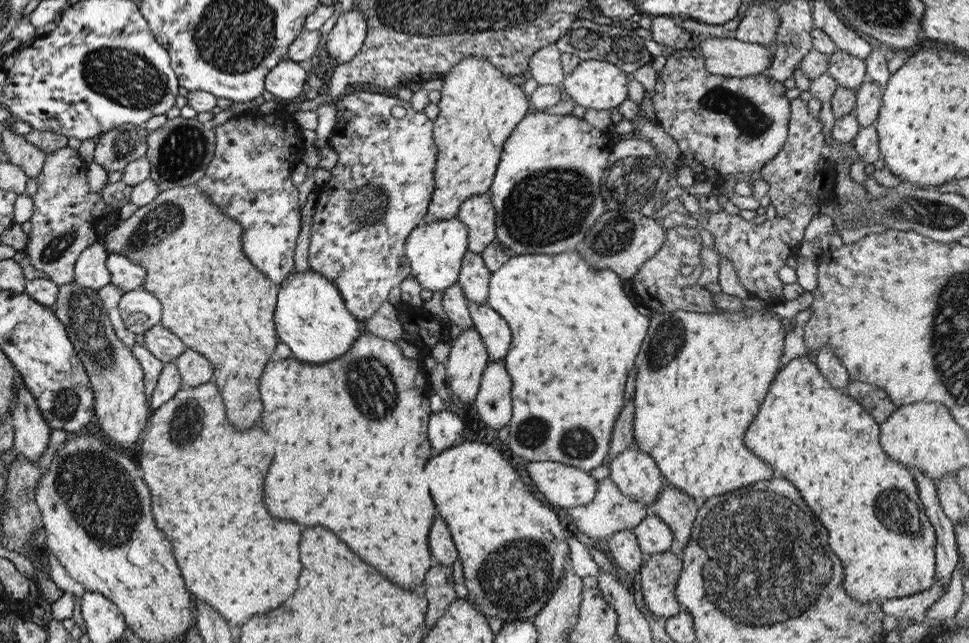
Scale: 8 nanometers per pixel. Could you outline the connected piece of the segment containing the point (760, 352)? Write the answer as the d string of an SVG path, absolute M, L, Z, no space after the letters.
M639 307L639 311L647 316L649 326L646 330L645 337L641 343L639 354L635 356L635 386L633 393L633 438L637 450L645 452L651 456L651 460L655 462L662 481L669 487L674 488L679 493L685 494L688 498L696 501L707 501L719 494L726 494L738 488L745 487L757 482L769 480L774 472L771 472L771 466L765 466L763 462L759 462L759 458L749 452L743 444L745 430L753 416L759 410L759 404L767 394L769 385L779 370L779 356L783 351L783 338L785 331L781 326L779 317L773 311L758 312L749 308L744 308L733 314L729 312L715 312L715 314L699 314L689 311L675 310L673 312L665 312L665 314L650 314L651 310Z

